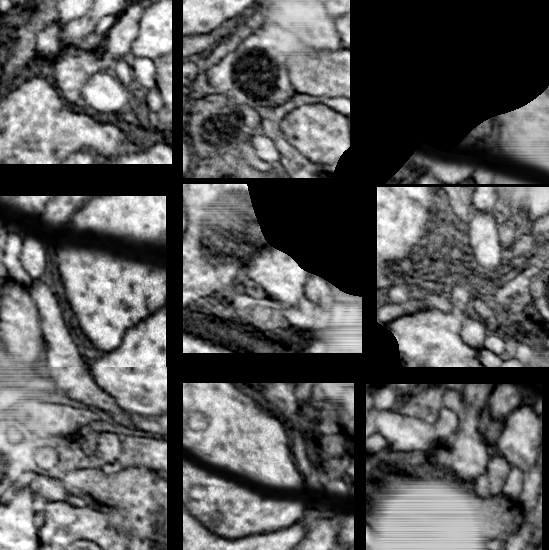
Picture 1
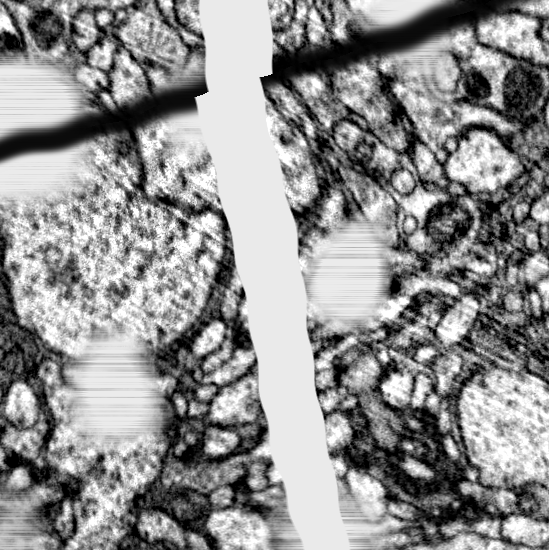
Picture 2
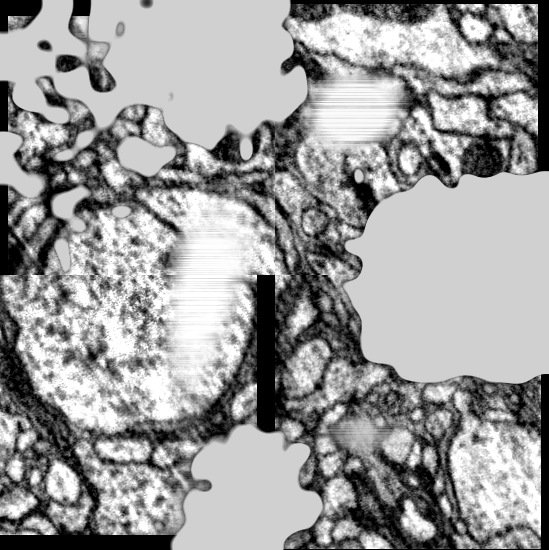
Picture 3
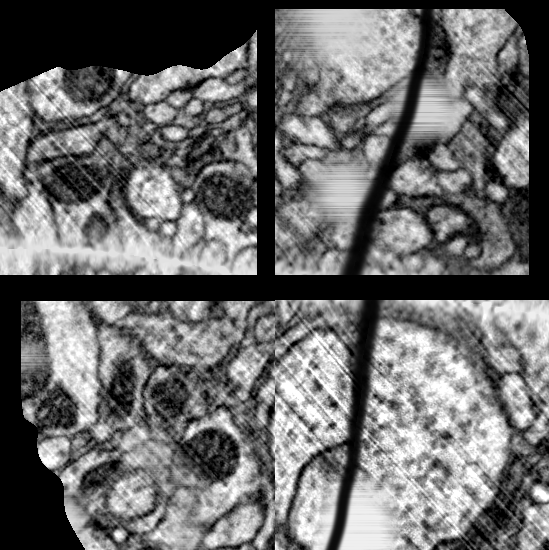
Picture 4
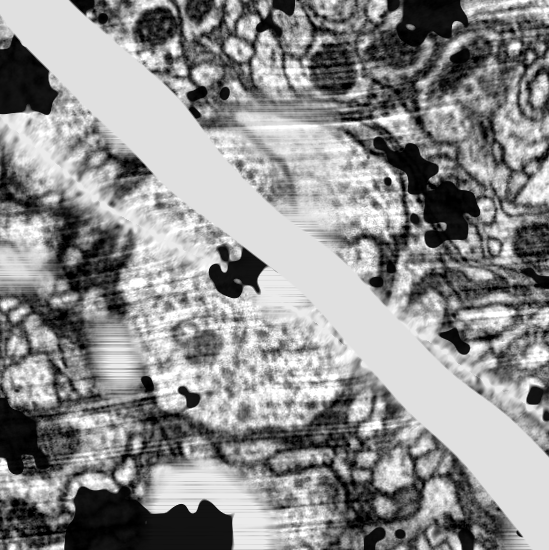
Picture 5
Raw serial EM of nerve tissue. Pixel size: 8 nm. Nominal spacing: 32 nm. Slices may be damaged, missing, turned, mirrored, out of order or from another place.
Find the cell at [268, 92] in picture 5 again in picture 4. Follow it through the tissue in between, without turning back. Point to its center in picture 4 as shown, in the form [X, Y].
[239, 526]

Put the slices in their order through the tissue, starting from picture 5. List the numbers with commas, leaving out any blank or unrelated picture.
5, 1, 2, 3, 4

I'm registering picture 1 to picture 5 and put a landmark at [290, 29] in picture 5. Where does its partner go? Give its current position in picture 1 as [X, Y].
[315, 70]

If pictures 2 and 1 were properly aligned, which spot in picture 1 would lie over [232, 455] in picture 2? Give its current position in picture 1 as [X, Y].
[486, 401]

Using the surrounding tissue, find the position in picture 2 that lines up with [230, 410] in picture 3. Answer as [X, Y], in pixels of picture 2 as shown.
[191, 348]

